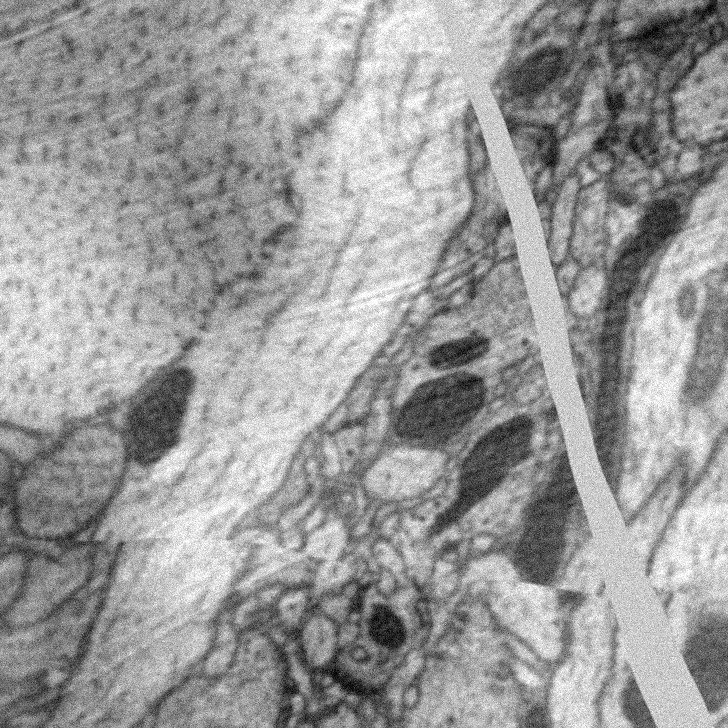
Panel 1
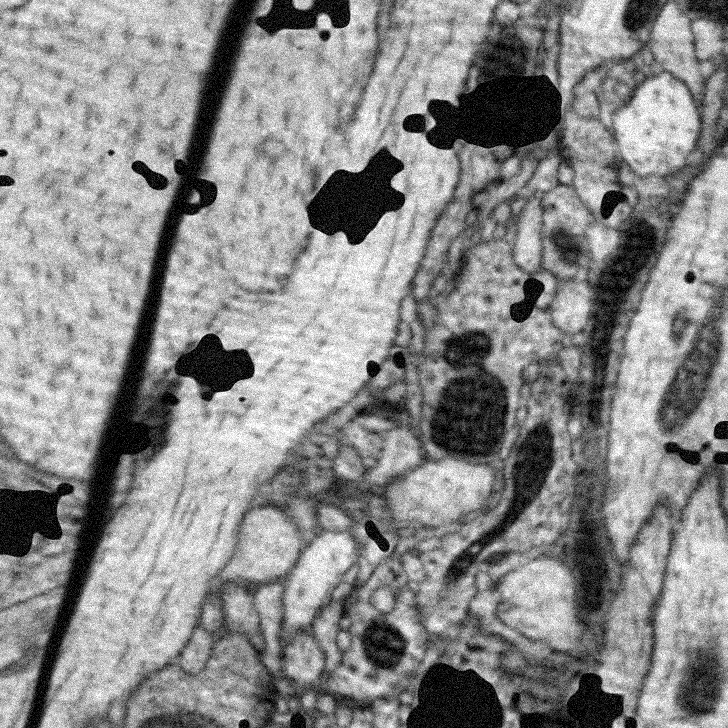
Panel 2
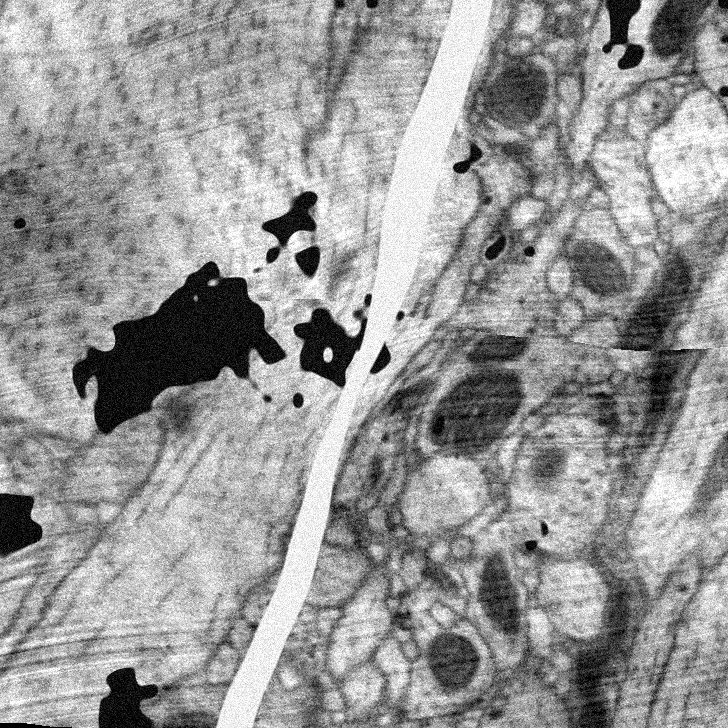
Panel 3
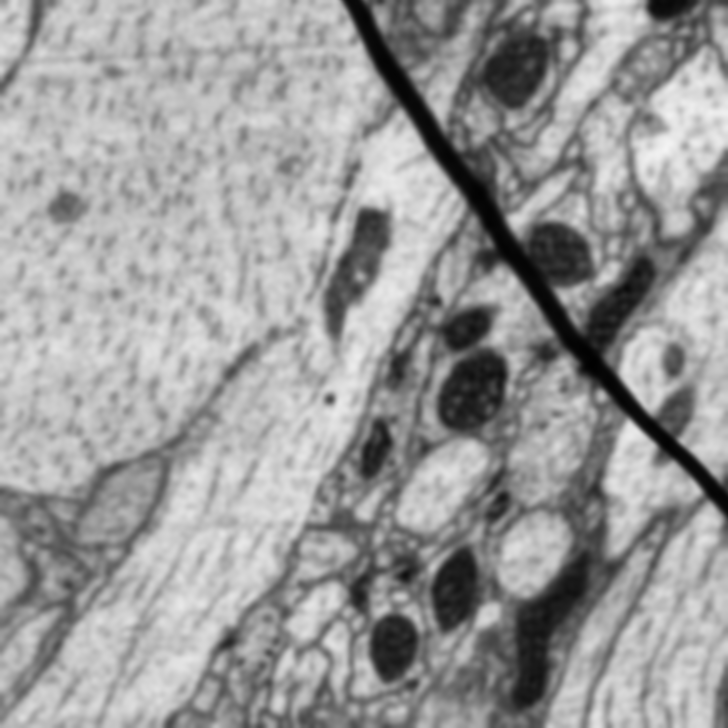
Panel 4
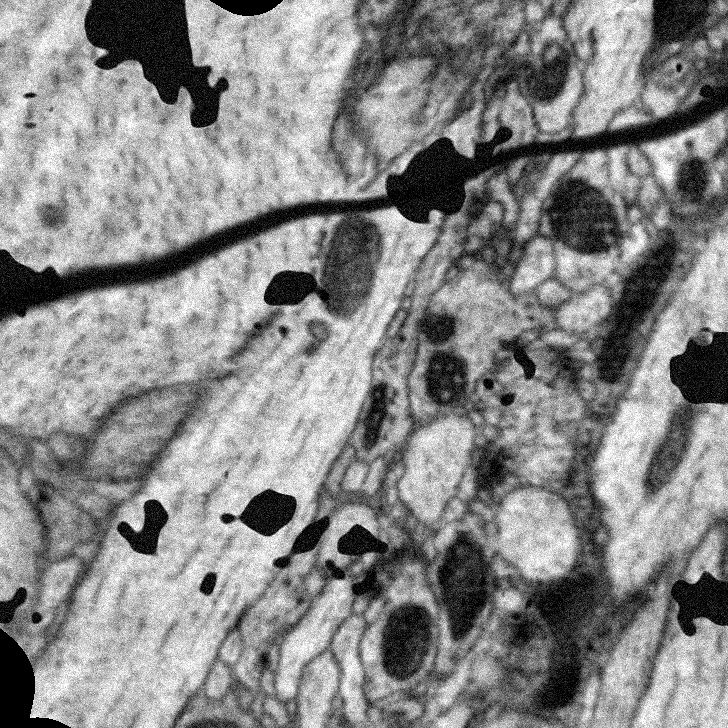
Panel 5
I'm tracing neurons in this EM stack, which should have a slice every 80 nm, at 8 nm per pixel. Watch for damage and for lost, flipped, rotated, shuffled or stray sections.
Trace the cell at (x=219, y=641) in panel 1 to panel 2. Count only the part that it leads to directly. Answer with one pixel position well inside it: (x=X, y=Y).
(x=194, y=659)

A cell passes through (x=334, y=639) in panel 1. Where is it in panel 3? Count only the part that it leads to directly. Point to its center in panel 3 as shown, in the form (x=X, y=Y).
(x=363, y=688)

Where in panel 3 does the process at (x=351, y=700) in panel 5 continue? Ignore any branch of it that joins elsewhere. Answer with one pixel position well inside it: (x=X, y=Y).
(x=391, y=658)

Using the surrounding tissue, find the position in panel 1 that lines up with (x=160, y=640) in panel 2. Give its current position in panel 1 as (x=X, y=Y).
(x=185, y=662)

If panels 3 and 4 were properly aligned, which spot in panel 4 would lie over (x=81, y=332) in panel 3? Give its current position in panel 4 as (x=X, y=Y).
(x=85, y=384)

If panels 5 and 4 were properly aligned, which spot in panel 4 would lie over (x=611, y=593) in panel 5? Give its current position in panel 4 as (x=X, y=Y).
(x=587, y=584)

